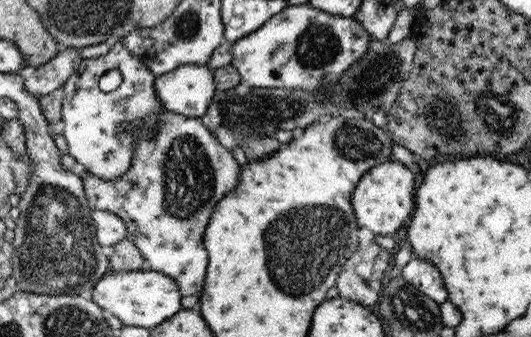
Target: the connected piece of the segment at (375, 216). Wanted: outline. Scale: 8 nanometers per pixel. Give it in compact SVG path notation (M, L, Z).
M388 160L369 169L361 175L351 192L351 207L357 227L370 231L369 237L395 235L414 209L411 171L396 160Z

